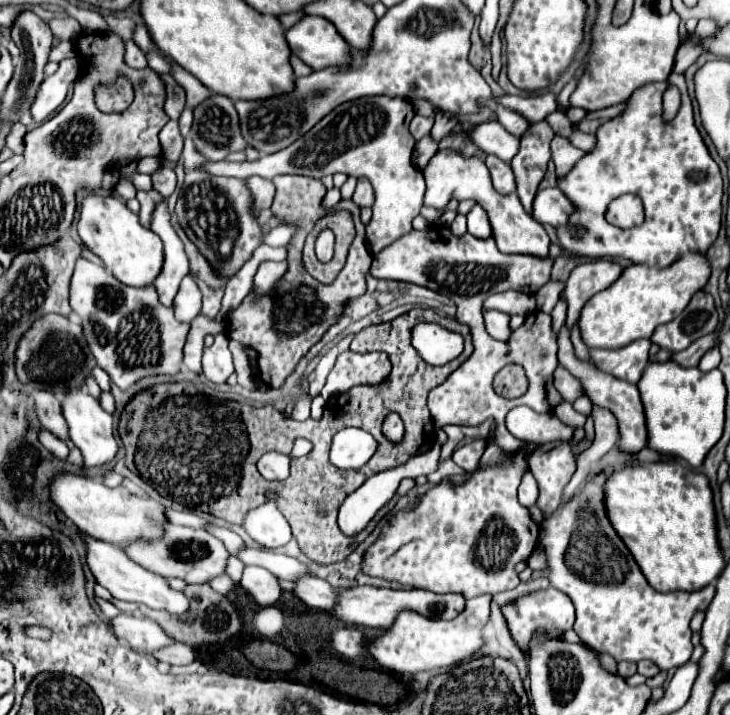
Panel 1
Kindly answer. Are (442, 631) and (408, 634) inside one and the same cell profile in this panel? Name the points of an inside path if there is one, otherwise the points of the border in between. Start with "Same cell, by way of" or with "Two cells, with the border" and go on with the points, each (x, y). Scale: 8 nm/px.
Same cell, by way of (408, 632)

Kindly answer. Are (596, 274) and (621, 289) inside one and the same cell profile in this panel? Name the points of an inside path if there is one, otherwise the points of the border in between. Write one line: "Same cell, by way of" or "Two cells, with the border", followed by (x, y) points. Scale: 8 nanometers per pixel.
Two cells, with the border (579, 323), (579, 313), (582, 311), (584, 304), (594, 294), (609, 288), (616, 280), (619, 280), (622, 272), (625, 270), (625, 266)

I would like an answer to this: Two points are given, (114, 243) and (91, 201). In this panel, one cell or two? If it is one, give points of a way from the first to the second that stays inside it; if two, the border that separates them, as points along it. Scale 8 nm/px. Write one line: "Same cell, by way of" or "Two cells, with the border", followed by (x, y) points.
Same cell, by way of (103, 223)

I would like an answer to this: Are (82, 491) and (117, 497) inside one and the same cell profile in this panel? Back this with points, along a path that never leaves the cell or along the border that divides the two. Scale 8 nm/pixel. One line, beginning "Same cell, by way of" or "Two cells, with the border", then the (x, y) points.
Same cell, by way of (96, 502)

